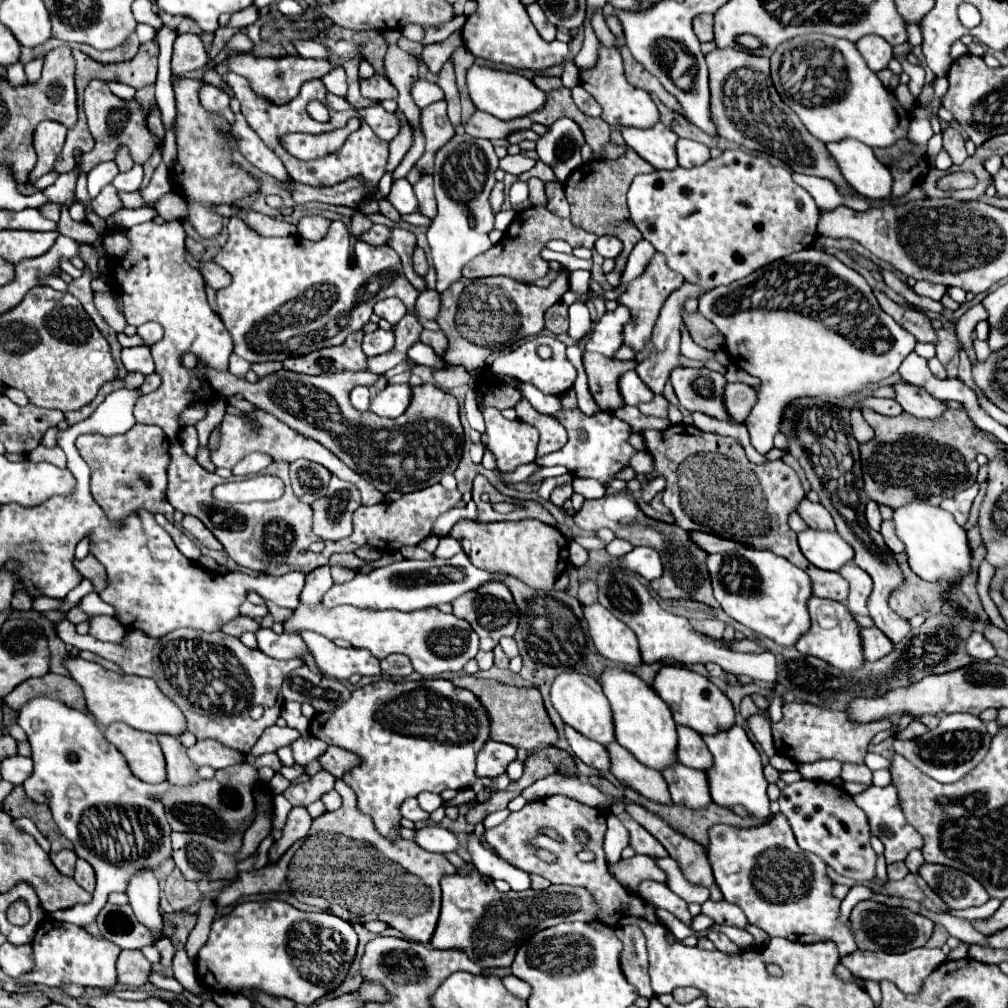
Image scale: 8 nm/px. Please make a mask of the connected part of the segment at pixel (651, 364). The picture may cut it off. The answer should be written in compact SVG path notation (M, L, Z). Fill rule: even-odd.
M685 282L677 292L673 292L673 296L669 296L669 300L665 302L665 308L661 310L659 318L657 318L657 324L653 328L653 336L651 336L651 344L653 344L653 354L641 362L637 362L637 368L635 372L639 374L639 378L651 388L653 394L663 394L663 388L665 388L665 382L669 380L669 372L679 366L679 344L681 344L681 336L679 336L679 330L683 326L683 320L681 320L681 304L685 302L687 296L695 296L699 298L703 294L701 288Z

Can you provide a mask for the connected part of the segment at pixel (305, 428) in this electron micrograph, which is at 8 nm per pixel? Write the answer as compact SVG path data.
M205 366L205 378L213 386L213 390L221 394L243 394L245 400L255 404L257 408L263 408L265 412L277 416L285 424L291 424L291 428L297 428L305 436L317 440L325 448L329 448L337 458L341 458L349 468L353 468L361 478L369 480L371 484L381 490L383 494L399 490L399 492L413 492L427 486L437 484L445 474L455 472L461 454L463 454L463 428L459 422L459 406L455 396L439 390L433 384L421 384L411 386L411 404L399 418L379 418L373 412L359 412L349 402L349 392L357 384L355 372L335 372L329 376L307 376L297 374L289 370L279 370L275 374L269 374L265 378L259 378L257 382L247 382L243 378L233 376L229 370L219 372L209 366Z

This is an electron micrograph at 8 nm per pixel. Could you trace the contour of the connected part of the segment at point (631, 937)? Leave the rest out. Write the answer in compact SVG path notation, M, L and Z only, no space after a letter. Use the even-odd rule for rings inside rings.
M623 926L615 930L615 936L623 942L621 950L621 972L627 978L631 986L639 992L639 996L651 1000L655 998L655 992L649 986L649 974L647 974L647 950L645 950L645 936L641 928L637 926Z

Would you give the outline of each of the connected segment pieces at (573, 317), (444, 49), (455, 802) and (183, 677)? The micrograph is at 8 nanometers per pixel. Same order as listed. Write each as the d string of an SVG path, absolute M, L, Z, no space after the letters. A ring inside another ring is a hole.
M575 302L569 306L569 324L569 336L573 338L583 338L589 332L591 316L583 302Z
M453 32L447 40L443 40L443 42L439 42L439 44L429 44L429 46L425 46L423 52L421 52L421 58L423 58L425 66L427 66L433 74L437 74L437 72L441 70L441 66L449 60L449 56L451 56L461 44L463 44L461 32Z
M472 789L459 790L458 794L452 800L444 801L443 807L459 806L460 804L477 801L477 794Z
M67 618L55 624L55 632L65 644L71 644L79 650L95 652L119 664L125 674L153 678L161 692L169 696L185 714L187 730L193 732L197 740L213 738L243 754L249 754L263 730L277 722L281 714L279 708L283 708L283 676L295 668L305 666L305 662L299 658L275 660L257 648L247 648L239 638L223 632L177 628L167 636L153 638L147 636L143 630L131 628L127 630L123 644L113 644L95 640L89 634L77 634L75 626ZM255 704L261 704L265 708L265 714L259 720L249 718L249 708Z

